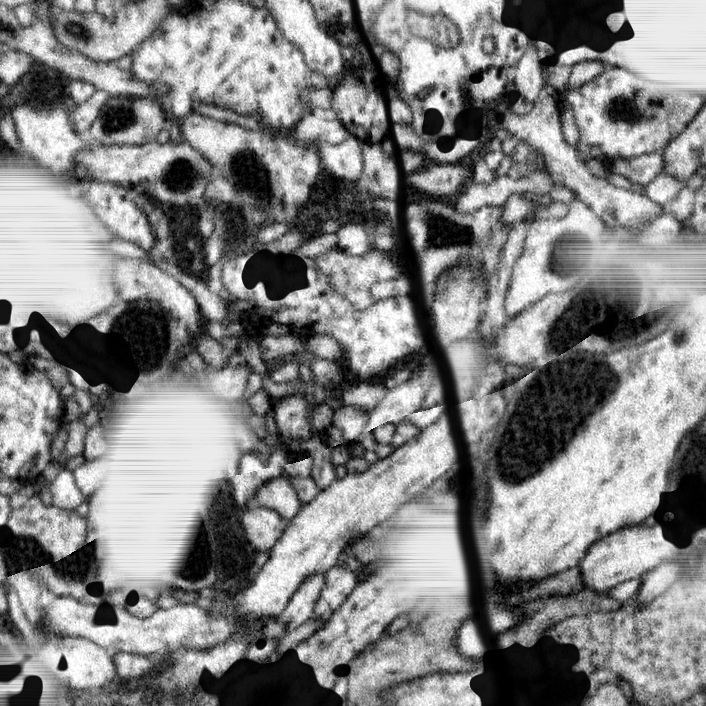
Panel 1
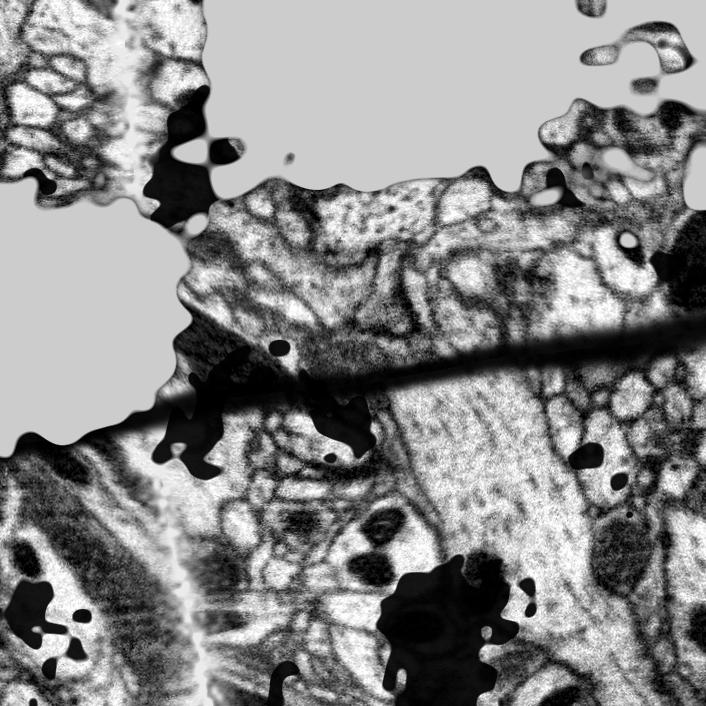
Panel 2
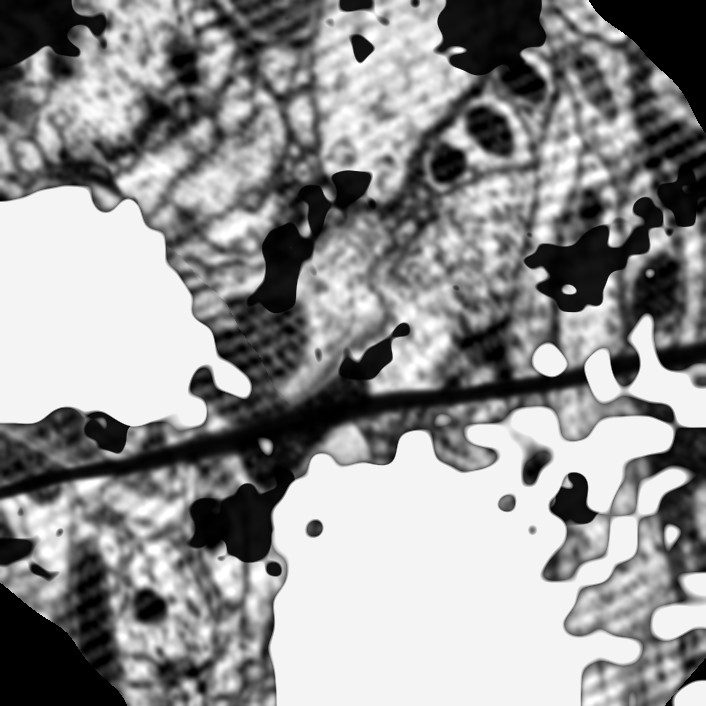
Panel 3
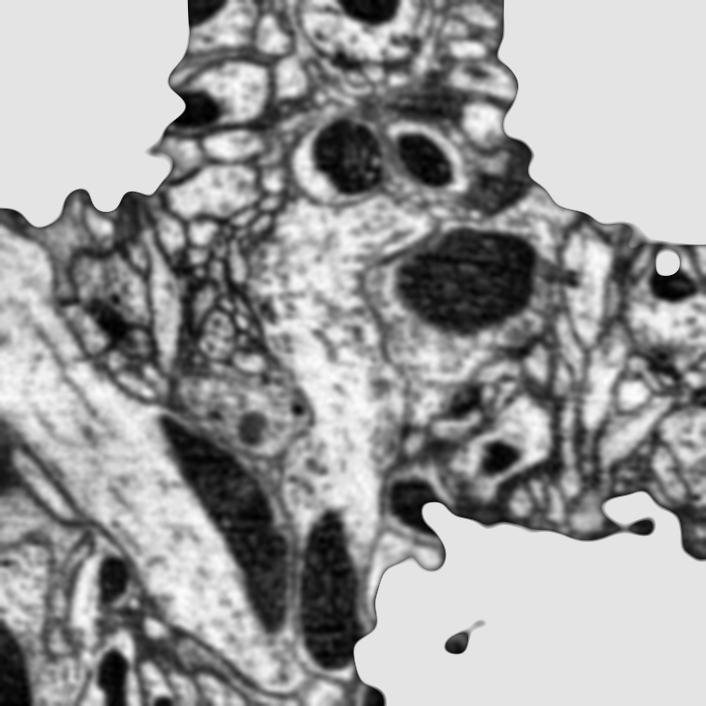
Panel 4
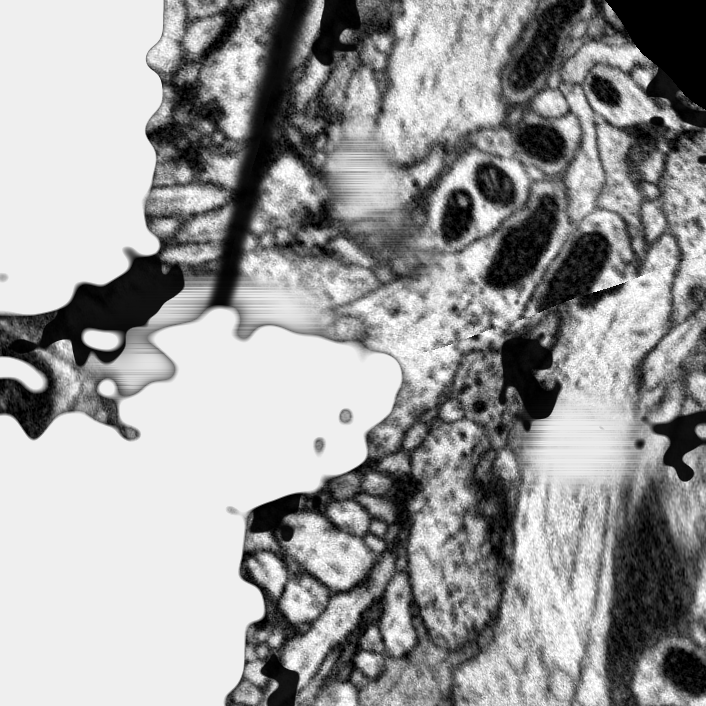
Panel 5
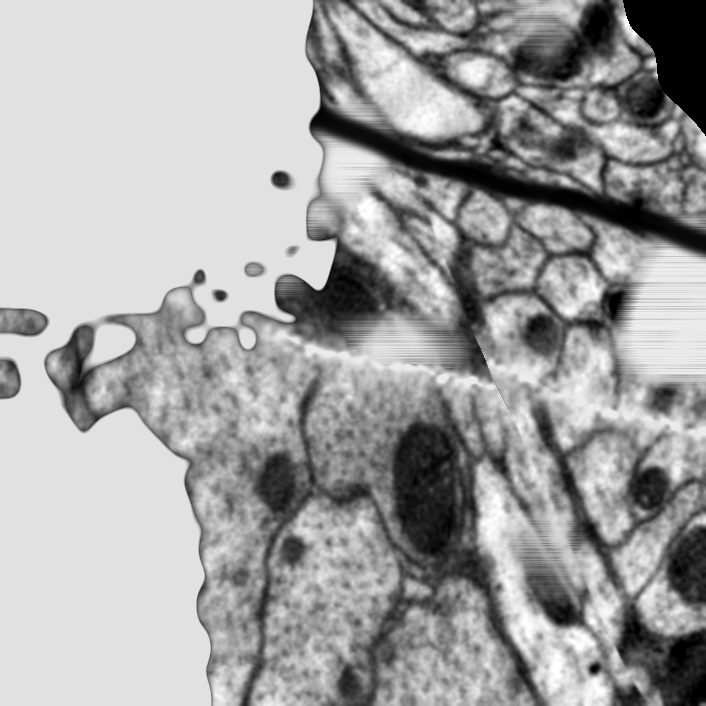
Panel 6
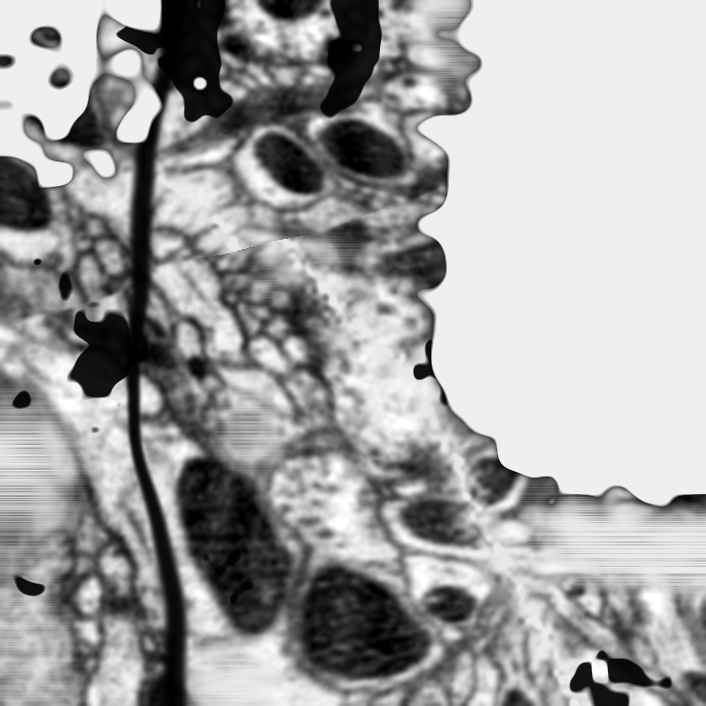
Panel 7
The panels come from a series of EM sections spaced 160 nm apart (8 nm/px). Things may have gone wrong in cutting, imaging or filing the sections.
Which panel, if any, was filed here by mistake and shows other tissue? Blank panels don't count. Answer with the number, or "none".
6

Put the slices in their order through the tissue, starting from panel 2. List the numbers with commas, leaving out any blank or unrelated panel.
2, 3, 5, 4, 7, 1

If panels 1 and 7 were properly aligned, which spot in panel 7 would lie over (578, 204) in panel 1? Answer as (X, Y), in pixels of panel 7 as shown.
(504, 618)

